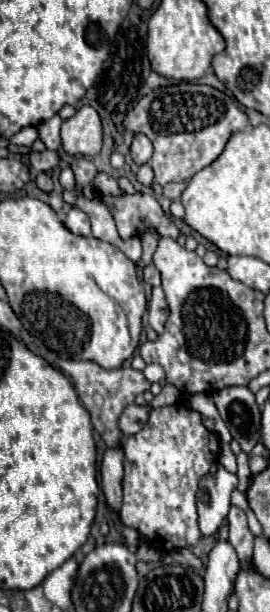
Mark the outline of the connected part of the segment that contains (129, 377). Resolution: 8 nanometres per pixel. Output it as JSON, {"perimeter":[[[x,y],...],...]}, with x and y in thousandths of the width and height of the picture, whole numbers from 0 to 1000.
{"perimeter":[[[215,588],[207,595],[215,595],[215,601],[237,611],[259,611],[267,627],[274,627],[274,634],[289,641],[296,657],[333,673],[333,683],[341,683],[348,699],[370,706],[370,712],[385,716],[385,722],[400,729],[422,729],[452,716],[452,709],[444,709],[444,703],[430,696],[430,686],[437,686],[444,673],[474,660],[489,660],[511,644],[526,644],[533,637],[548,637],[556,634],[556,624],[533,618],[526,608],[489,605],[489,601],[385,605],[356,592],[311,592],[311,588]]]}

